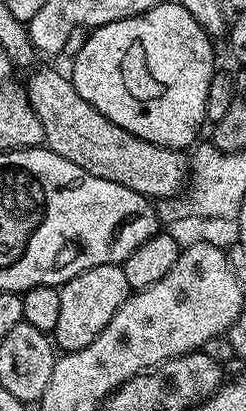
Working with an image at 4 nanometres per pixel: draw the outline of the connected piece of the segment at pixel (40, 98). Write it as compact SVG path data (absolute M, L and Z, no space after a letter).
M38 67L24 86L28 101L40 117L40 129L44 129L42 142L52 153L60 153L72 165L80 165L92 177L104 177L104 181L116 181L124 189L132 189L151 201L175 198L188 183L188 155L185 150L161 147L144 141L128 129L120 129L104 113L100 113L75 89L65 74L50 67Z

